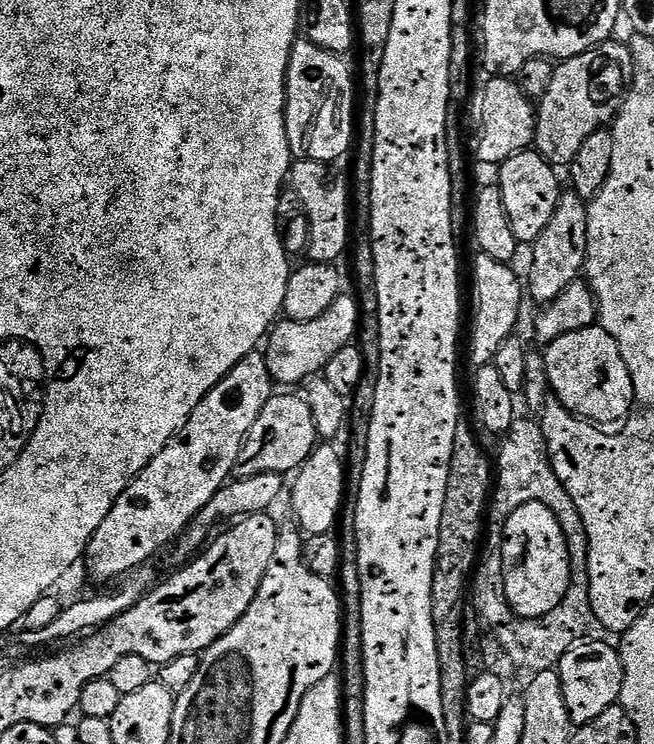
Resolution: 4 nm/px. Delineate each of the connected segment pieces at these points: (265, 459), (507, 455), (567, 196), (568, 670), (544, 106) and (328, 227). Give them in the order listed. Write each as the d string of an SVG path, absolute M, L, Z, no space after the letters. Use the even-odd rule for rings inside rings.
M277 393L268 400L238 454L233 472L237 479L254 477L260 473L290 474L312 455L320 437L311 406L305 397L299 396Z
M516 417L510 430L504 434L503 440L494 464L494 487L489 501L484 535L485 551L492 553L499 551L504 540L507 518L524 504L538 501L547 506L552 513L556 508L568 508L568 512L578 512L570 494L566 493L564 483L554 474L548 458L545 436L537 419Z
M565 191L554 210L554 218L550 218L546 230L538 234L530 248L532 261L528 264L528 292L537 300L537 305L543 306L558 298L558 294L583 273L587 245L588 204L578 193Z
M588 640L584 644L575 644L560 660L558 671L562 694L566 698L566 710L573 725L589 724L598 718L598 714L619 701L624 681L624 663L620 661L619 651L610 645L608 640Z
M613 38L600 44L597 48L586 50L582 54L572 56L569 60L557 63L555 72L550 78L550 86L544 96L538 100L536 109L535 151L539 152L553 166L571 165L574 154L582 147L582 142L590 138L590 134L601 131L615 121L616 113L630 87L632 79L632 50L627 43L619 44Z
M296 160L290 173L290 188L296 191L304 212L308 215L308 256L313 264L330 264L350 248L350 180L339 172L339 167L323 164L317 160Z

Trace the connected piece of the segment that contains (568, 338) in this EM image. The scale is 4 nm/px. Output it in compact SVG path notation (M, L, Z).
M593 326L562 334L553 344L547 345L545 352L548 352L544 356L548 384L556 391L553 392L555 399L561 400L570 412L589 422L603 422L605 425L616 419L620 422L628 419L633 411L632 404L637 403L634 382L618 342L614 342L604 328Z

